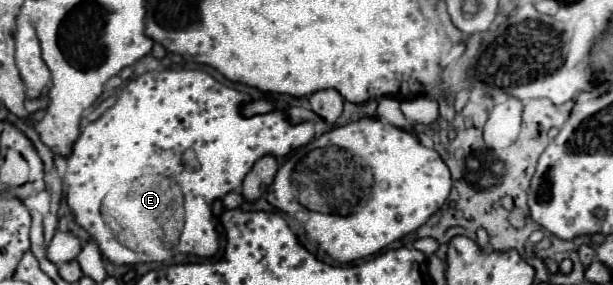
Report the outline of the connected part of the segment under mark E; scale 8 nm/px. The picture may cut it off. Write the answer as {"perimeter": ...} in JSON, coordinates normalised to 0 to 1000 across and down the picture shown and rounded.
{"perimeter":[[[325,242],[240,249],[217,270],[194,326],[191,361],[132,460],[109,551],[103,628],[113,656],[109,719],[122,782],[145,811],[175,916],[188,930],[266,923],[287,888],[344,902],[354,881],[357,846],[347,789],[347,705],[377,670],[393,670],[396,621],[423,551],[436,537],[465,551],[471,530],[501,509],[514,481],[511,432],[475,432],[465,382],[396,411],[393,375],[406,354],[406,333],[351,284],[341,256]]]}

